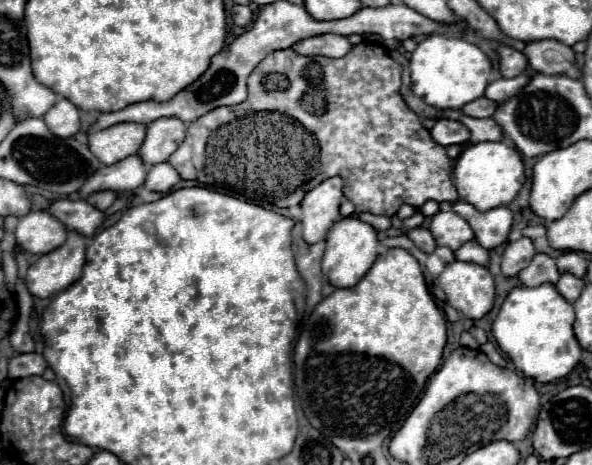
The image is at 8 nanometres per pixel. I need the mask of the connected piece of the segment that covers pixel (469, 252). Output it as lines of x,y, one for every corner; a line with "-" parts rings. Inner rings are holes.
471,240
467,244
463,244
459,250
455,250
455,258
457,260
465,260
465,262
475,262
475,264
483,264
489,266
489,250
483,248
477,240

